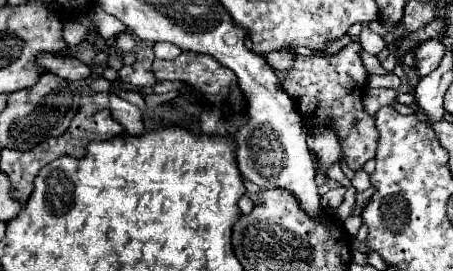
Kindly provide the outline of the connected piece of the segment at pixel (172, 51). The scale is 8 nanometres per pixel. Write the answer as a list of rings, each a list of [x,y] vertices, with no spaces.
[[[155,43],[153,51],[155,51],[155,57],[159,59],[175,59],[181,53],[181,49],[175,47],[173,43]]]

